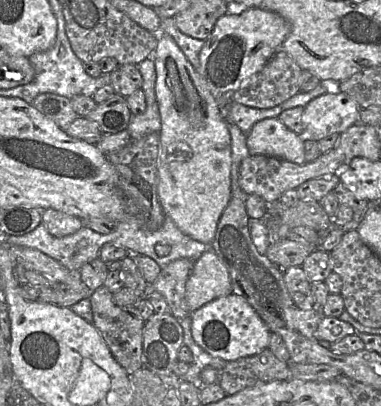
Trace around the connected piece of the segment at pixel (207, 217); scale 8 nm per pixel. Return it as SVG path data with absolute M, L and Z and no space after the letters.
M159 31L153 55L156 69L155 94L161 118L157 159L157 194L165 215L186 235L212 244L219 219L231 199L231 137L225 114L208 84L189 62L175 40Z

